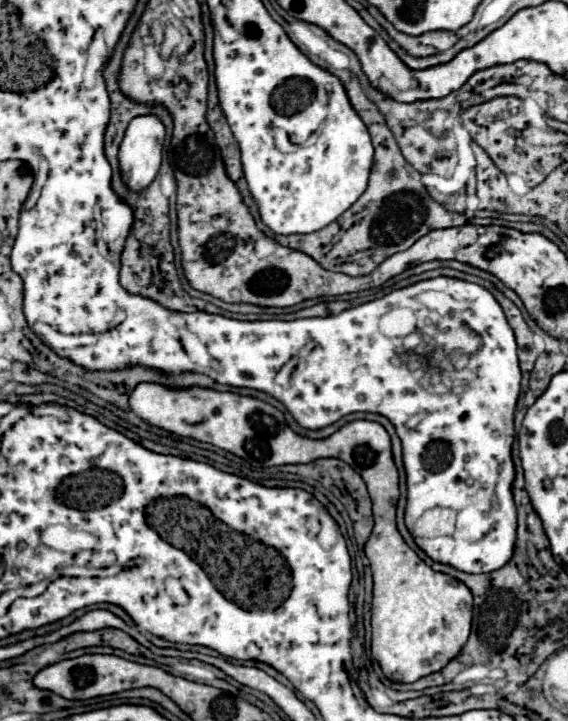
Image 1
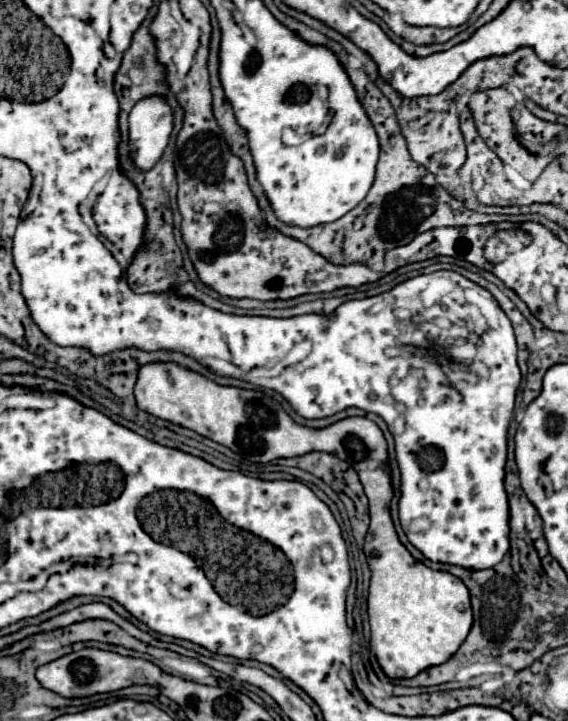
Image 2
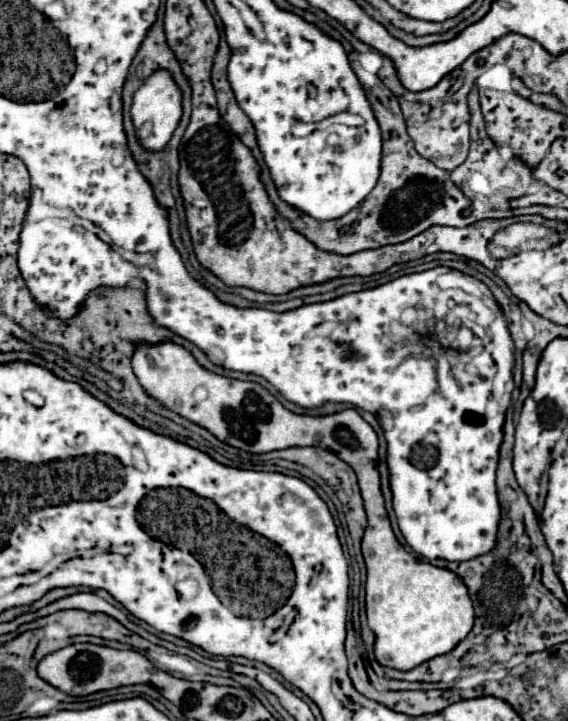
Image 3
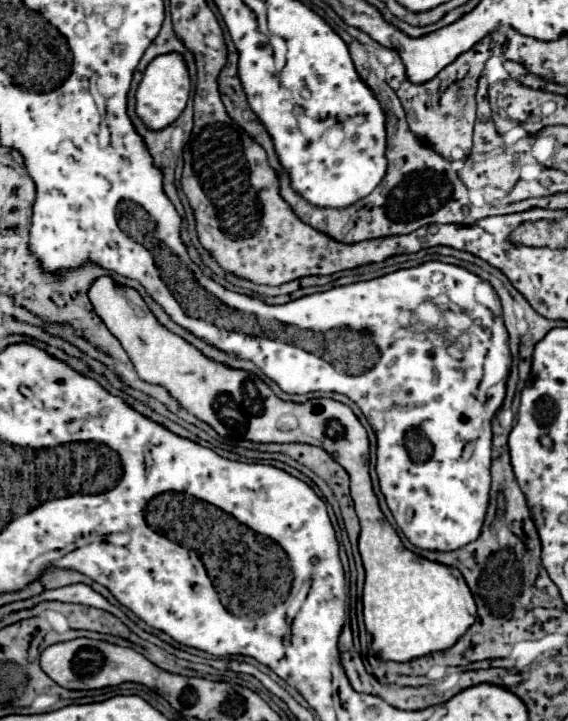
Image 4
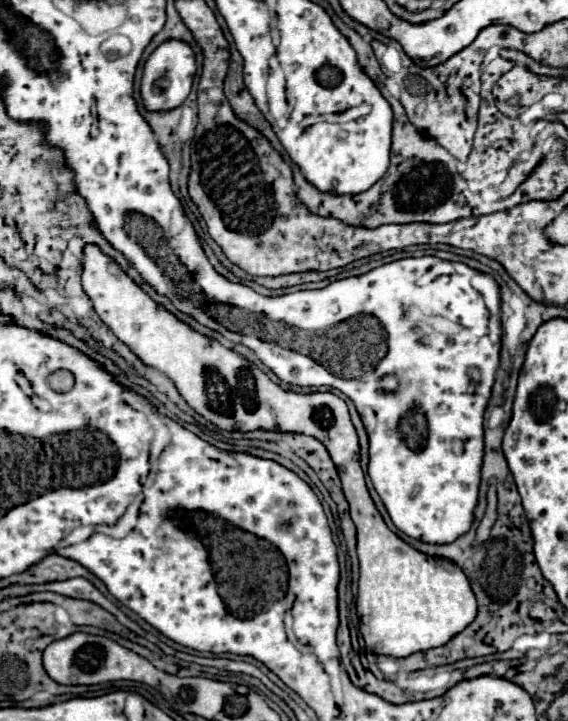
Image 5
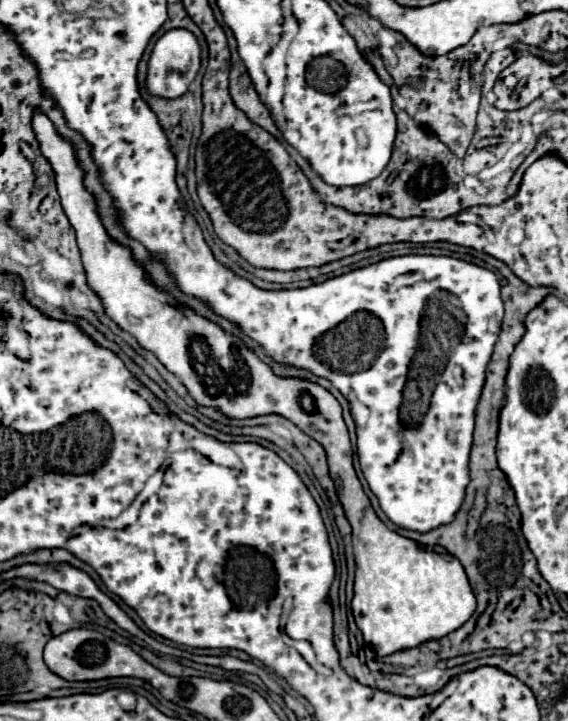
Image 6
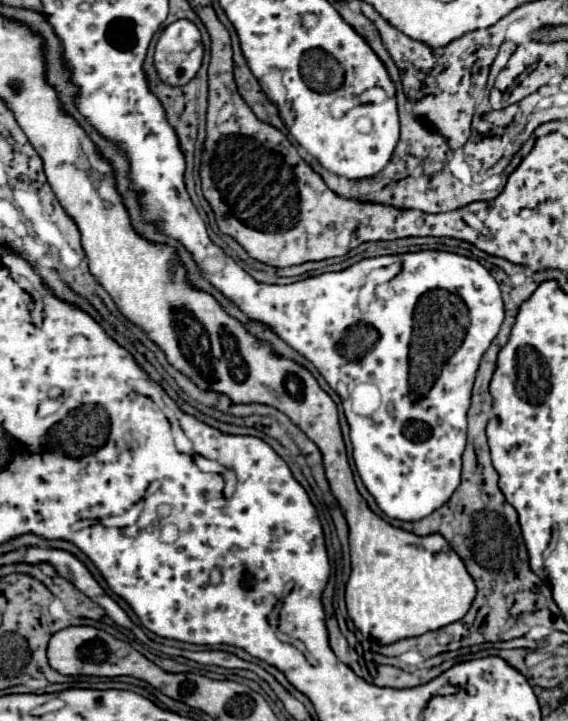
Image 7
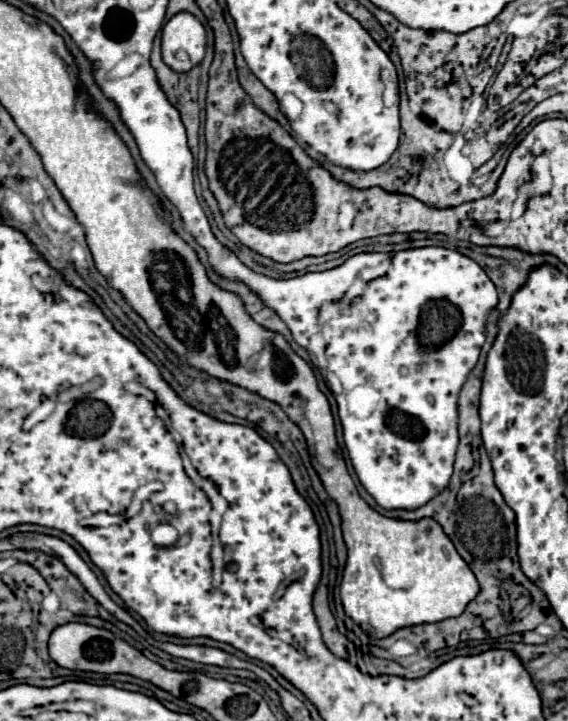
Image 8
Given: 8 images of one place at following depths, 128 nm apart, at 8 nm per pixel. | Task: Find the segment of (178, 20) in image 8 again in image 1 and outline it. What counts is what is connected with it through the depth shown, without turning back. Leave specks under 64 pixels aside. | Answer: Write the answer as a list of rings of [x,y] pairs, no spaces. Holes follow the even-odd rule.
[[[138,116],[136,120],[132,120],[132,124],[128,126],[128,132],[120,144],[120,152],[118,152],[122,180],[126,182],[126,186],[132,192],[146,190],[152,184],[152,180],[156,178],[156,174],[160,170],[160,160],[162,160],[162,144],[164,144],[164,126],[156,116]]]

